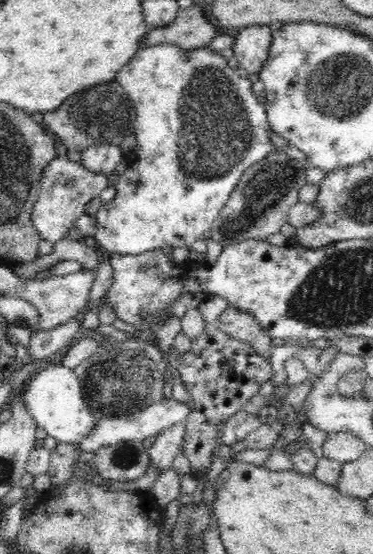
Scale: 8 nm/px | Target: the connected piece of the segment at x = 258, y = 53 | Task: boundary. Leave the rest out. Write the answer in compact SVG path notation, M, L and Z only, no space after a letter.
M269 25L244 27L236 32L232 62L248 74L257 74L269 56L272 40Z

